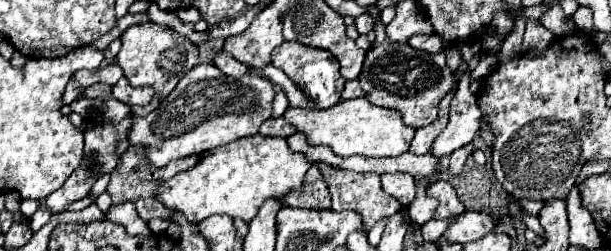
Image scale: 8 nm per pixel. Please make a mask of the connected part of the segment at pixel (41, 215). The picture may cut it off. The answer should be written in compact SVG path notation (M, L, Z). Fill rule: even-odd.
M42 199L42 205L40 205L40 209L32 215L32 219L30 219L30 223L32 223L32 231L36 233L42 225L46 225L48 221L50 221L50 217L52 217L52 213L50 213L50 209L46 207L46 199Z

